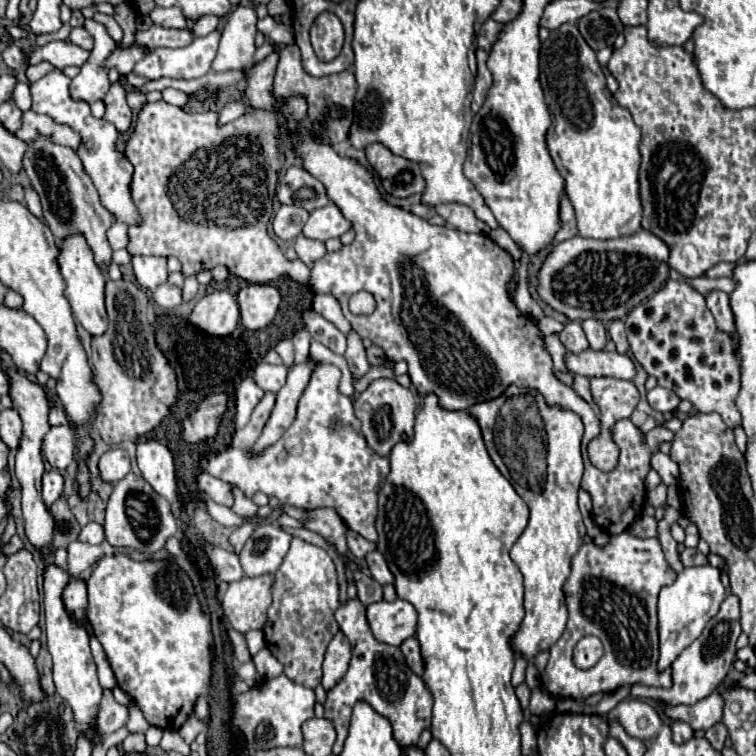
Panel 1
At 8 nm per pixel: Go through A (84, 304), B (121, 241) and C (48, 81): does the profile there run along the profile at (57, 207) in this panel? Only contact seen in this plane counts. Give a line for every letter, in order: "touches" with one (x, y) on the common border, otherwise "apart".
A: touches (87, 246)
B: touches (106, 236)
C: touches (94, 185)

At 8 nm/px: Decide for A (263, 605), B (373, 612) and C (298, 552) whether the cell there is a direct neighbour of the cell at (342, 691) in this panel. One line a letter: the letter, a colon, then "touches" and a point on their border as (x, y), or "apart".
A: apart
B: touches (372, 632)
C: touches (335, 619)

